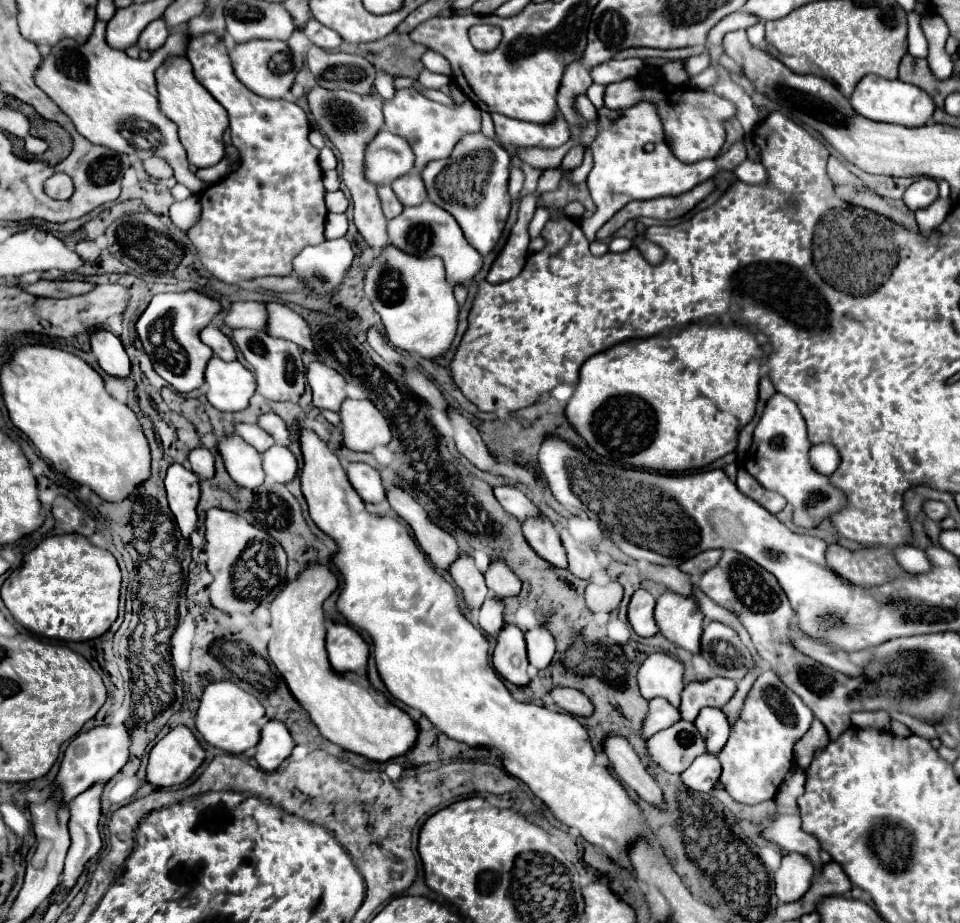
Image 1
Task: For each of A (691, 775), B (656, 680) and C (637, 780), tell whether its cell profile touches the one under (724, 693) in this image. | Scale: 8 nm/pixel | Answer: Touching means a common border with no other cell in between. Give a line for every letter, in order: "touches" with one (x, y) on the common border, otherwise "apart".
A: apart
B: touches (680, 695)
C: apart

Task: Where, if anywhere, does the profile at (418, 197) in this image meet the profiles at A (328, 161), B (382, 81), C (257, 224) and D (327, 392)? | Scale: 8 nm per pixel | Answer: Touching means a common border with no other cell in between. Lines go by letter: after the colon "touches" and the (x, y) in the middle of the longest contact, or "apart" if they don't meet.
A: apart
B: apart
C: apart
D: apart

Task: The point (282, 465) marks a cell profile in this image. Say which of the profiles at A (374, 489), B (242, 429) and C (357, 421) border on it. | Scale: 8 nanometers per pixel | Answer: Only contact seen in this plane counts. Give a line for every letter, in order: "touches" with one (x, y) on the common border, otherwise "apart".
A: apart
B: touches (267, 449)
C: apart

